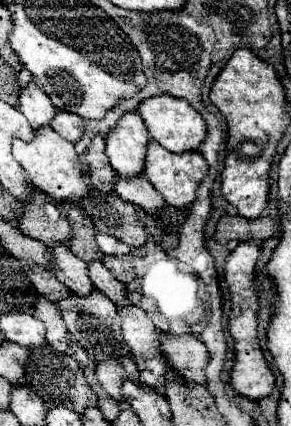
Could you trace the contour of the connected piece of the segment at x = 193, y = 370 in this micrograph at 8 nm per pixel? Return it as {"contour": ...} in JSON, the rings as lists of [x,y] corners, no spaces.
{"contour":[[[161,332],[161,352],[187,380],[207,384],[205,366],[209,364],[209,352],[199,338],[175,338],[173,334]]]}

